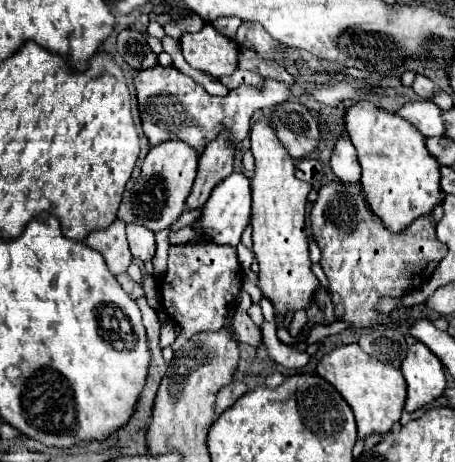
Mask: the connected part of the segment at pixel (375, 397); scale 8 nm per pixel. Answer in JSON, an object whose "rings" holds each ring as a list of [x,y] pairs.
{"rings":[[[347,344],[325,354],[317,364],[317,374],[321,378],[327,378],[329,384],[343,396],[343,400],[351,404],[361,440],[371,434],[387,434],[393,424],[399,422],[407,396],[403,374],[391,364],[381,364],[373,356],[365,354],[359,344]]]}

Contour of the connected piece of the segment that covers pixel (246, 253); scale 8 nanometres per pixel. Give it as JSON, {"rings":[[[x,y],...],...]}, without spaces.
{"rings":[[[243,244],[237,246],[237,252],[239,252],[239,262],[241,262],[241,266],[243,266],[245,270],[249,270],[251,264],[255,262],[255,254],[253,254],[247,246],[243,246]]]}

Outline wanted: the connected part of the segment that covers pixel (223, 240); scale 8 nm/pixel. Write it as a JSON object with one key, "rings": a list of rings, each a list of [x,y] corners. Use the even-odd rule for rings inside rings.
{"rings":[[[233,172],[231,176],[221,180],[219,186],[213,188],[209,200],[205,202],[205,206],[201,210],[199,224],[195,224],[195,232],[199,232],[201,236],[211,238],[211,242],[215,242],[215,244],[237,246],[239,240],[241,240],[243,228],[249,224],[249,216],[251,216],[251,188],[249,188],[249,180],[247,180],[245,174]]]}

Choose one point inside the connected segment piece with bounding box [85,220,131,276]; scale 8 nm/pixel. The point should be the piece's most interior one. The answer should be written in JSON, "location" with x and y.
{"location":[112,243]}

